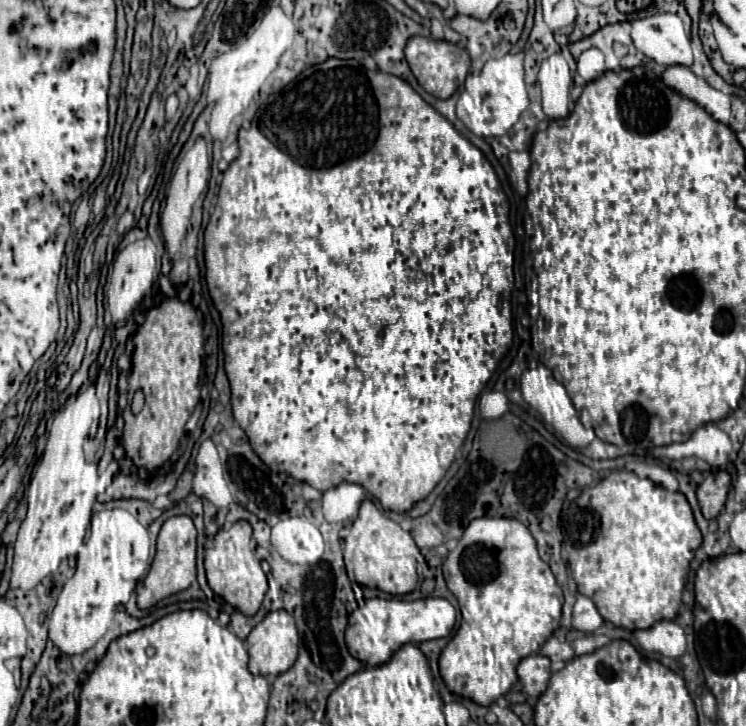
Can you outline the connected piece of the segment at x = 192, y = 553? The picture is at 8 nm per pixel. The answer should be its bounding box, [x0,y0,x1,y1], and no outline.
[136,516,196,610]

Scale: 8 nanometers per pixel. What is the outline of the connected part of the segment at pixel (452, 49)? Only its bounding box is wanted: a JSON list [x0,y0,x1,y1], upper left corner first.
[406,36,470,98]

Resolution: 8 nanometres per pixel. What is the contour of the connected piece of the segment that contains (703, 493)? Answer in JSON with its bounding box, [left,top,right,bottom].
[698,472,730,520]

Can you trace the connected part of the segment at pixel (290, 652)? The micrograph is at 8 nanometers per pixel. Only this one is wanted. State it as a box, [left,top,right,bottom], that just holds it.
[246,610,300,676]

